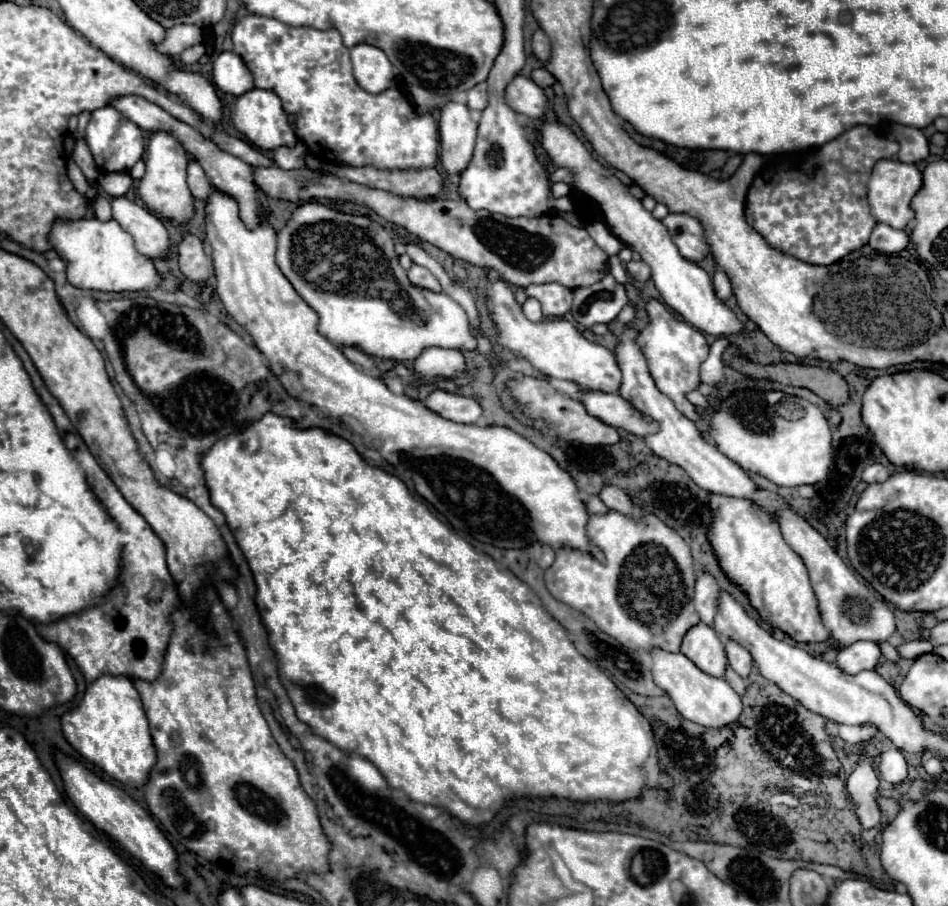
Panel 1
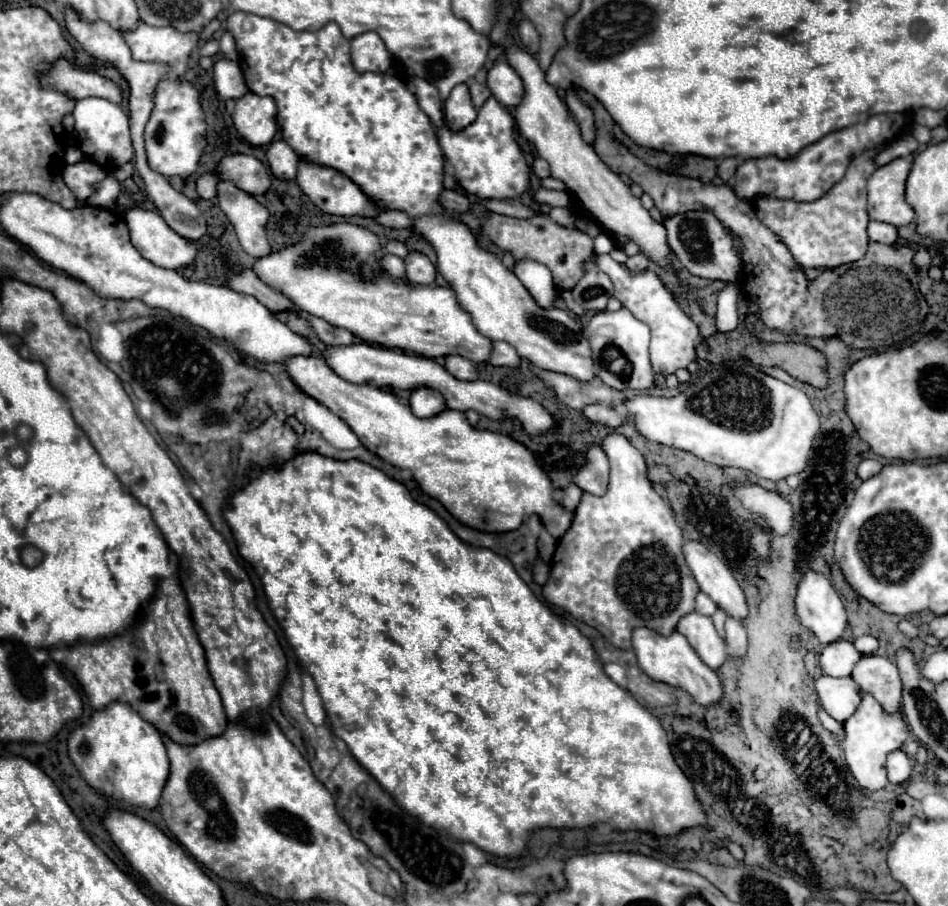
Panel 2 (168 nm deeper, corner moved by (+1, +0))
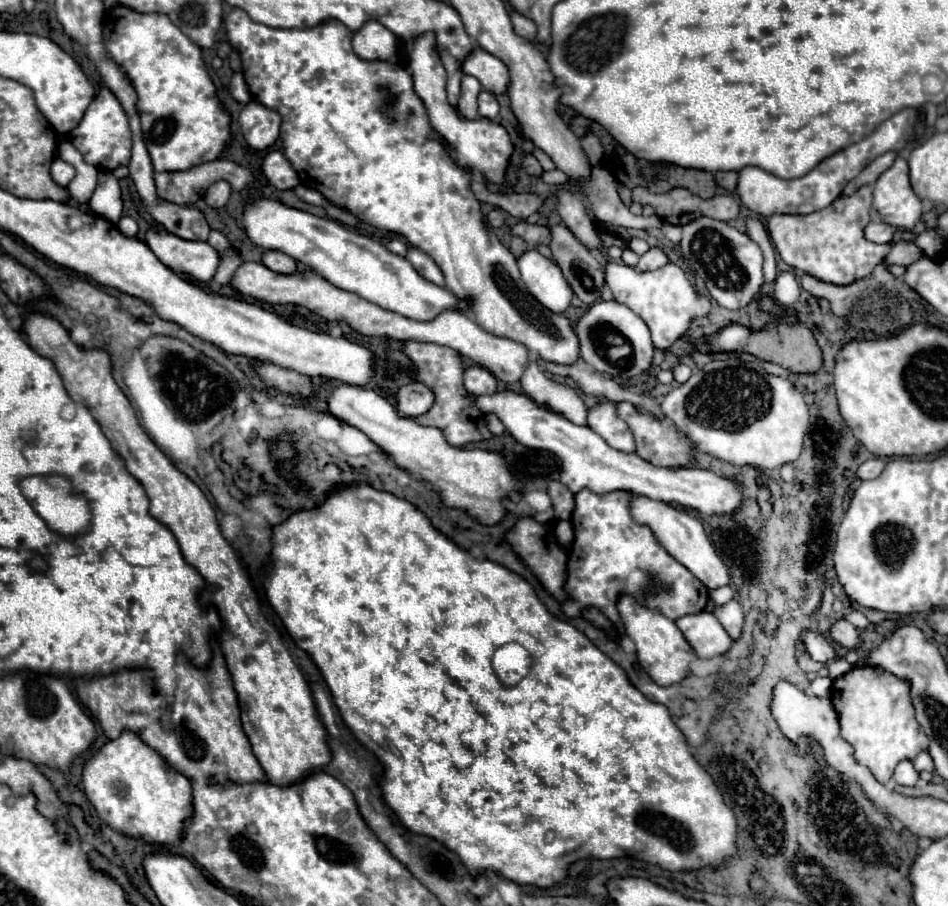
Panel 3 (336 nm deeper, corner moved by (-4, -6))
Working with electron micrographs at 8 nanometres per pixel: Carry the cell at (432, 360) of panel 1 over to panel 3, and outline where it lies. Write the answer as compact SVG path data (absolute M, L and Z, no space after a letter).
M472 365L464 371L464 387L472 395L494 395L498 391L498 381L488 369Z

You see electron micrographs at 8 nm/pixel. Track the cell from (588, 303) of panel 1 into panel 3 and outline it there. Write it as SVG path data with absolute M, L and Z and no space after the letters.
M560 223L550 225L550 235L552 259L564 273L572 291L586 305L598 301L604 283L604 273L596 257L586 247L582 247L582 243L578 243L570 229Z

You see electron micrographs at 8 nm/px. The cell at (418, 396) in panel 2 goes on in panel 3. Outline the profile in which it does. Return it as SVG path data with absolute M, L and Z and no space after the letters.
M418 381L408 383L396 391L396 409L400 415L406 417L422 415L432 407L432 403L434 403L432 391Z

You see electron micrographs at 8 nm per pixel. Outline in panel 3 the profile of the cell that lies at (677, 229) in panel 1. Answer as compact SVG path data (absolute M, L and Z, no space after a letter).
M700 217L682 227L682 253L684 261L696 275L700 275L710 291L710 295L726 309L740 309L752 303L760 287L764 285L762 263L764 255L760 247L746 235L724 221L710 217Z

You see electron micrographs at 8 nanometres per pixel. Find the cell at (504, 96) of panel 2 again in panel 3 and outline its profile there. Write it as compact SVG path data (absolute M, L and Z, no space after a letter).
M474 47L466 59L462 61L462 71L476 77L482 87L494 95L506 93L506 83L508 83L508 71L506 65L494 57L492 53L484 51L482 47Z

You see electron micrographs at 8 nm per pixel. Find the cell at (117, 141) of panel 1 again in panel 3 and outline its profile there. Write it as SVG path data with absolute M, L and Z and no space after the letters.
M72 39L72 51L74 51L74 55L80 57L82 63L90 69L92 77L94 77L94 79L98 81L98 85L100 85L100 91L98 91L98 95L94 97L94 101L90 103L90 107L86 109L82 121L70 131L70 135L68 135L68 137L70 137L70 143L82 153L82 157L84 157L86 163L90 163L90 165L94 165L94 167L98 167L98 169L114 171L116 167L128 165L128 161L130 161L132 135L130 135L128 115L126 115L126 111L122 109L120 101L114 97L114 93L102 83L102 77L100 77L96 65L88 59L86 49L84 49L80 43L76 43L74 39Z

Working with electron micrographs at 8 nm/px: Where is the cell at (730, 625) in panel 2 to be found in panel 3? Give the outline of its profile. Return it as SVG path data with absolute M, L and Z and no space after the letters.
M732 599L726 605L716 605L712 613L716 615L716 619L722 623L722 627L726 629L726 633L732 639L738 639L740 637L742 627L744 627L744 613L742 613L740 603L736 599Z

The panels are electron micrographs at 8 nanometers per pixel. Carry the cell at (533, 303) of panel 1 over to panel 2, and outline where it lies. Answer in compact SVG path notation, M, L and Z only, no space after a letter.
M517 261L513 273L525 285L525 289L531 293L539 307L547 309L553 305L557 297L557 287L553 285L551 273L549 269L545 269L545 265L535 261Z

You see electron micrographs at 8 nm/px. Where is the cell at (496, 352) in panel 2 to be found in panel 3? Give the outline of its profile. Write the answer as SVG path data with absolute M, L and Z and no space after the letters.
M536 361L530 363L530 367L526 369L526 375L522 377L522 389L524 393L536 401L538 405L548 407L554 413L564 415L568 421L576 423L576 425L586 425L586 413L588 407L582 401L580 393L566 385L566 383L558 383L548 379L536 365Z

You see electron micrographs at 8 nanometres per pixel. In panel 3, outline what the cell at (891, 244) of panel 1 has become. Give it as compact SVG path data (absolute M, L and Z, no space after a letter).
M870 221L864 229L864 235L872 243L890 243L894 239L894 227L888 223L876 223Z

